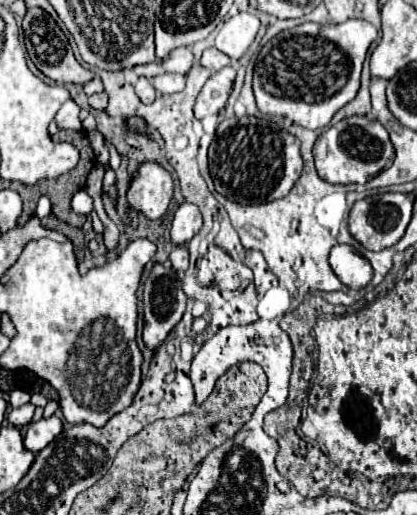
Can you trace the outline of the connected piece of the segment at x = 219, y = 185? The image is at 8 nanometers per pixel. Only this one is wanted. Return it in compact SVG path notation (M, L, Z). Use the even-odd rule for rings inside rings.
M256 117L224 119L216 129L208 159L216 193L240 205L260 205L286 197L302 173L300 141L276 123Z

